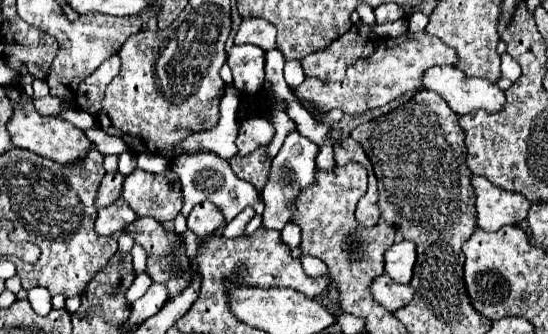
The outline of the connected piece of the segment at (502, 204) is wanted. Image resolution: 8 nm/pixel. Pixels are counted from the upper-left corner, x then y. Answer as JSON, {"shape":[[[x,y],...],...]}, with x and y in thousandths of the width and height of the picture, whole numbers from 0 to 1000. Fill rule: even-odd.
{"shape":[[[863,524],[863,560],[870,578],[870,674],[881,692],[900,698],[922,674],[943,674],[962,650],[969,608],[947,578],[922,578],[870,524]]]}

